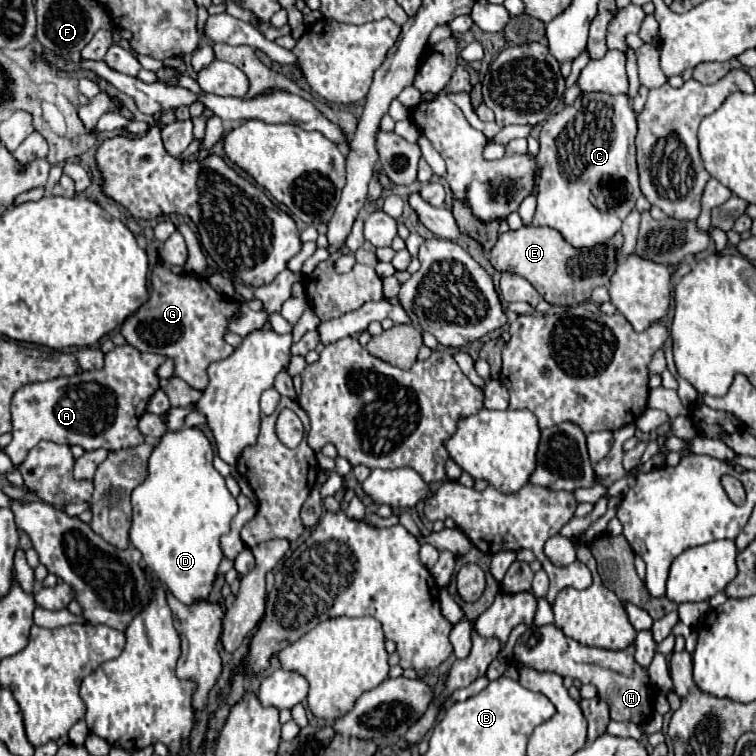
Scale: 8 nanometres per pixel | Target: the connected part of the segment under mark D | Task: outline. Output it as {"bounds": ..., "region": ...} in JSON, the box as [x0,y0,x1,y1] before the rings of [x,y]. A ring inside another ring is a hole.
{"bounds":[129,428,237,606],"region":[[[185,428],[179,432],[165,434],[149,456],[149,476],[131,494],[133,506],[133,526],[129,532],[131,544],[141,552],[143,564],[165,584],[171,594],[185,606],[195,606],[207,600],[217,568],[223,560],[221,536],[229,532],[231,518],[237,514],[237,502],[225,486],[225,478],[213,468],[213,448],[209,440],[197,428]]]}

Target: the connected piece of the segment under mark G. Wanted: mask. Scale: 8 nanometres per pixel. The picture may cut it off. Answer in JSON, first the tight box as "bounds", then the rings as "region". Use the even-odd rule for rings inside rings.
{"bounds":[119,262,237,390],"region":[[[161,262],[151,270],[149,296],[149,302],[131,314],[119,332],[139,352],[171,358],[175,362],[173,374],[177,378],[197,390],[205,390],[209,382],[207,366],[233,352],[233,346],[225,342],[225,334],[229,332],[229,320],[237,316],[237,302],[215,292],[207,280],[191,274],[177,276],[161,266]]]}

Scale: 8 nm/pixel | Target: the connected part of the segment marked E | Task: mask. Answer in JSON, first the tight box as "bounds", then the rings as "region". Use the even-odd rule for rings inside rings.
{"bounds":[489,226,623,306],"region":[[[521,226],[519,230],[509,230],[497,238],[489,252],[489,260],[499,272],[515,272],[529,280],[549,304],[571,306],[587,302],[597,286],[605,286],[611,280],[617,268],[617,252],[621,250],[621,244],[623,234],[617,232],[605,244],[573,248],[555,228]]]}

